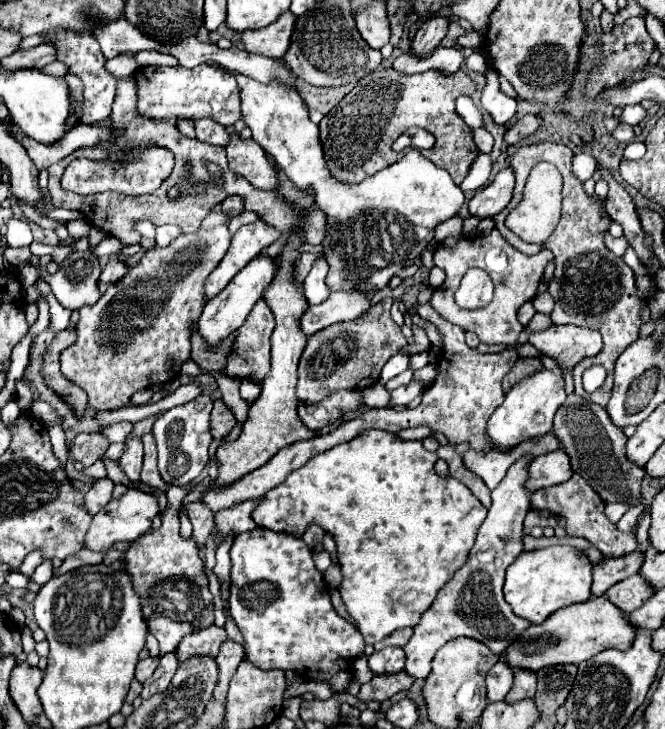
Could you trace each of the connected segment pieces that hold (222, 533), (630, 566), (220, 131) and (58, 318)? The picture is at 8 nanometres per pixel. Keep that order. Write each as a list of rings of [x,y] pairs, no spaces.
[[[260,498],[244,500],[240,504],[234,504],[232,508],[222,508],[220,512],[214,514],[216,534],[212,536],[212,540],[214,540],[216,548],[228,536],[234,538],[236,534],[240,536],[240,532],[248,532],[248,530],[258,528],[258,524],[252,520],[252,508],[256,508],[256,504],[260,504]]]
[[[636,550],[622,558],[606,558],[604,562],[594,566],[594,584],[592,596],[604,596],[610,586],[616,582],[634,576],[640,572],[640,562],[644,562],[644,552]]]
[[[204,118],[204,120],[195,120],[194,122],[196,138],[200,138],[202,142],[208,144],[216,144],[216,146],[226,146],[228,144],[228,132],[222,124]]]
[[[52,293],[47,295],[46,300],[50,307],[50,326],[52,326],[54,330],[64,330],[64,328],[68,326],[68,322],[70,322],[72,310],[62,308],[62,306],[56,302],[56,298]]]

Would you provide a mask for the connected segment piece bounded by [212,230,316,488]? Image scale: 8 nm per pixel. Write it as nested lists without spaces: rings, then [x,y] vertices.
[[[292,230],[288,236],[288,242],[284,246],[284,252],[280,256],[282,268],[278,270],[276,278],[264,292],[264,300],[268,302],[270,310],[274,312],[276,318],[276,328],[272,332],[272,368],[270,374],[262,382],[262,394],[258,400],[250,406],[248,420],[242,426],[242,434],[234,442],[226,442],[218,448],[216,458],[218,458],[218,478],[212,482],[212,486],[222,486],[226,488],[228,484],[234,484],[242,476],[262,468],[272,456],[276,456],[284,446],[290,446],[292,442],[308,440],[316,432],[308,430],[300,420],[298,420],[298,400],[296,400],[296,384],[298,384],[298,362],[300,362],[300,352],[304,352],[306,336],[300,332],[300,316],[304,314],[304,308],[308,308],[308,300],[304,300],[304,286],[296,280],[296,260],[300,258],[298,248],[304,244],[304,236],[300,230]]]

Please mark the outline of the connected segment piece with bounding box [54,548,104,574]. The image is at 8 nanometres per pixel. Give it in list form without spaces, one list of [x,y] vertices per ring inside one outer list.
[[[82,548],[80,552],[76,552],[74,556],[68,556],[62,566],[58,570],[54,570],[54,574],[64,574],[82,566],[92,566],[92,564],[102,564],[104,562],[104,552],[92,552],[88,548]]]

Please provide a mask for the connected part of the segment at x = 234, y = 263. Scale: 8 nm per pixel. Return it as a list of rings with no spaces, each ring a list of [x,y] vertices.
[[[254,222],[254,224],[246,224],[242,226],[234,238],[232,244],[224,256],[224,260],[220,260],[220,264],[214,268],[214,272],[208,276],[206,280],[206,296],[214,298],[218,292],[224,290],[224,286],[254,258],[260,254],[262,248],[270,246],[272,242],[276,242],[282,234],[276,232],[274,226],[266,224],[266,222]]]

